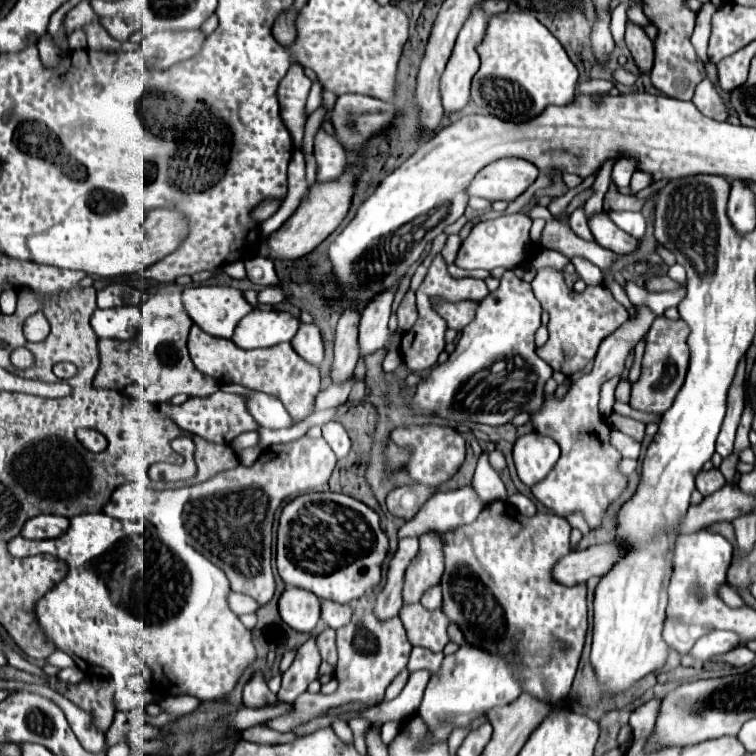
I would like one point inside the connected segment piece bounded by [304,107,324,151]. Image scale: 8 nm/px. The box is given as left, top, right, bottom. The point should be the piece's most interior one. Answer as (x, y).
(315, 119)

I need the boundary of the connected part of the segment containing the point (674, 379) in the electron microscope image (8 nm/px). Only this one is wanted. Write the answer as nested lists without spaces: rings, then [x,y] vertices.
[[[664,315],[656,317],[650,331],[646,333],[646,349],[644,349],[644,359],[642,359],[642,373],[636,383],[632,383],[632,393],[630,393],[630,407],[646,413],[664,413],[672,407],[676,393],[680,391],[686,371],[688,371],[688,361],[690,361],[690,349],[688,349],[688,339],[690,327],[682,319],[666,319]]]

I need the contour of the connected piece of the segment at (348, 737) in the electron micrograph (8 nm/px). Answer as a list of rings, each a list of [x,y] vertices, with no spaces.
[[[336,719],[334,723],[332,723],[332,729],[334,729],[334,733],[344,741],[346,744],[353,744],[353,734],[348,726],[348,724],[344,724],[344,721],[341,719]]]

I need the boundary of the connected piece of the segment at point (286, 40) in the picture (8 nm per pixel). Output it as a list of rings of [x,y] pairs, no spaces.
[[[284,13],[284,15],[280,15],[280,19],[276,21],[276,25],[273,27],[275,39],[284,46],[290,46],[296,39],[297,33],[294,31],[294,27],[292,27],[294,15],[296,13]]]

